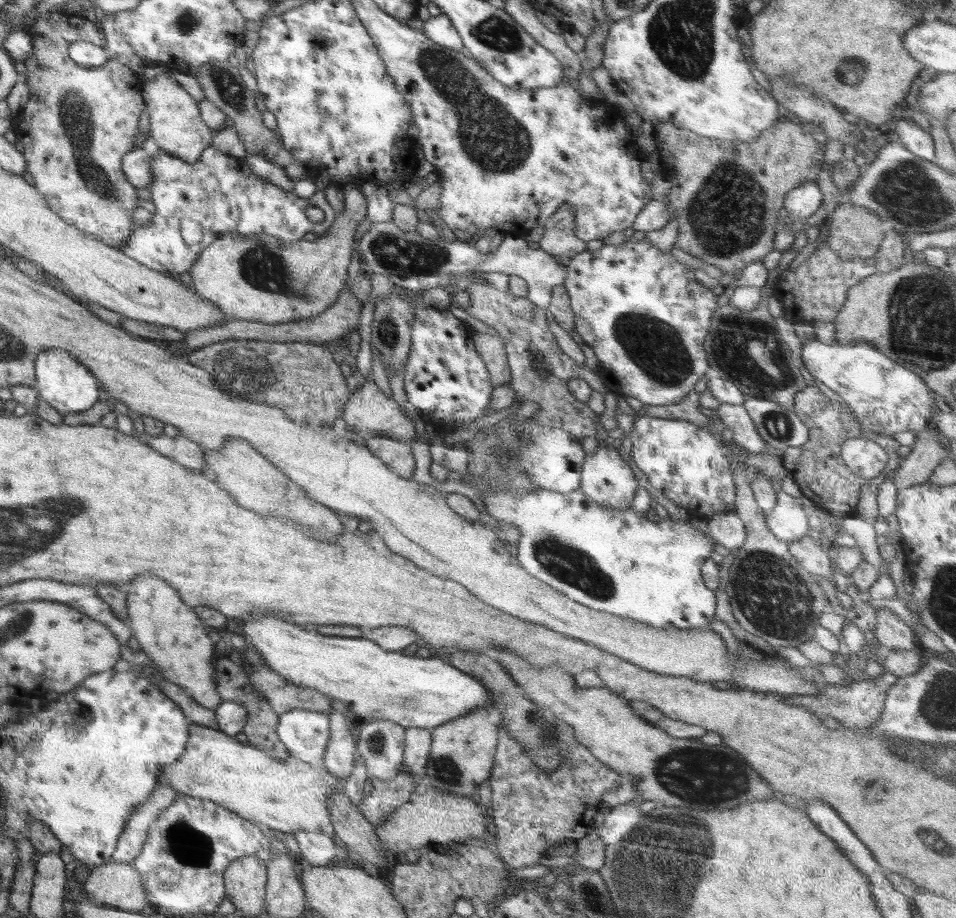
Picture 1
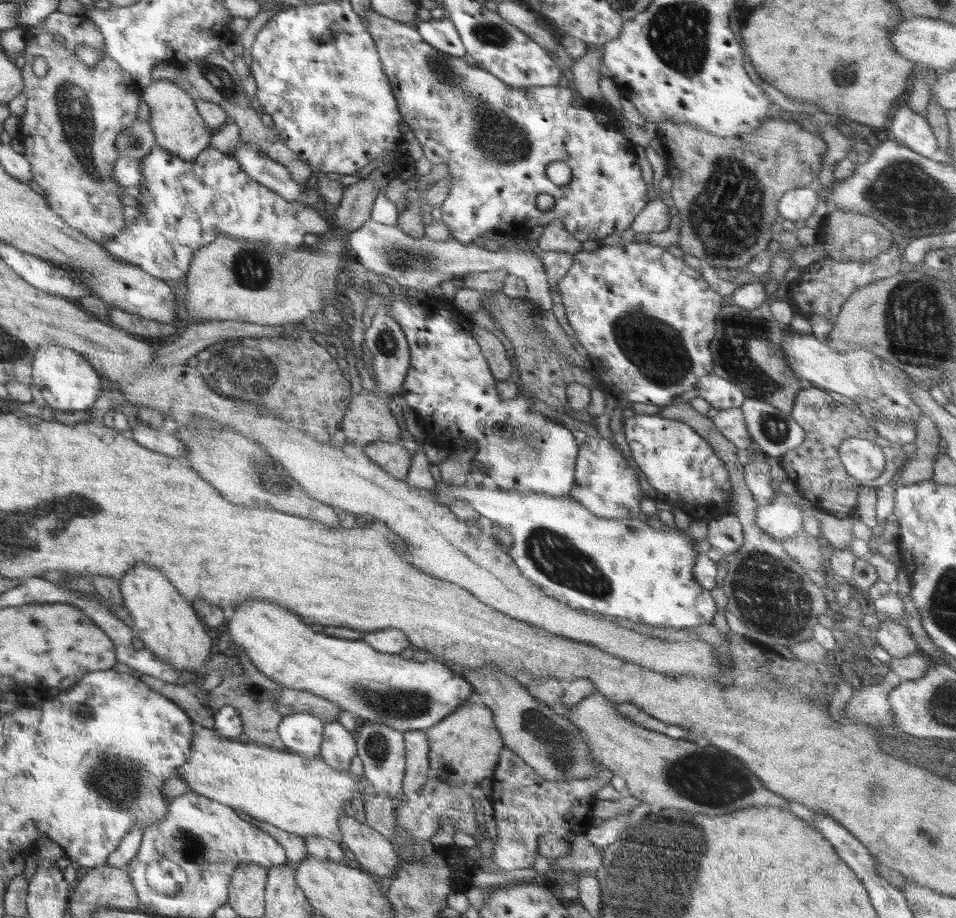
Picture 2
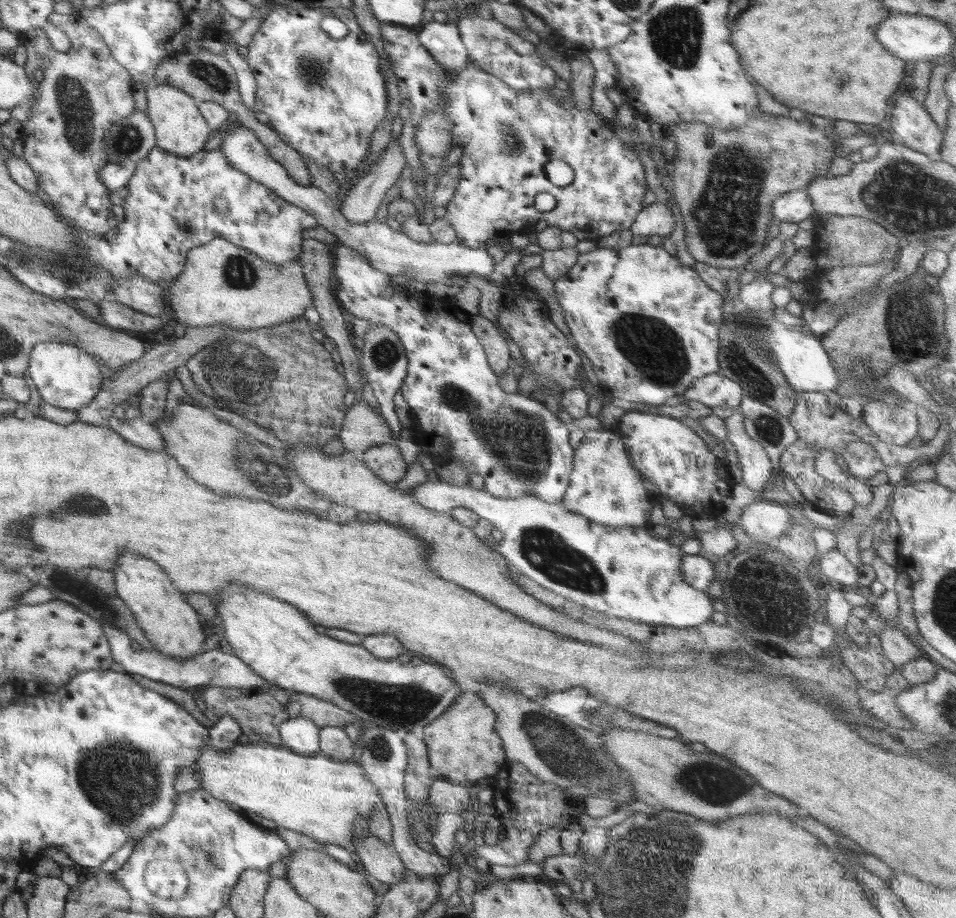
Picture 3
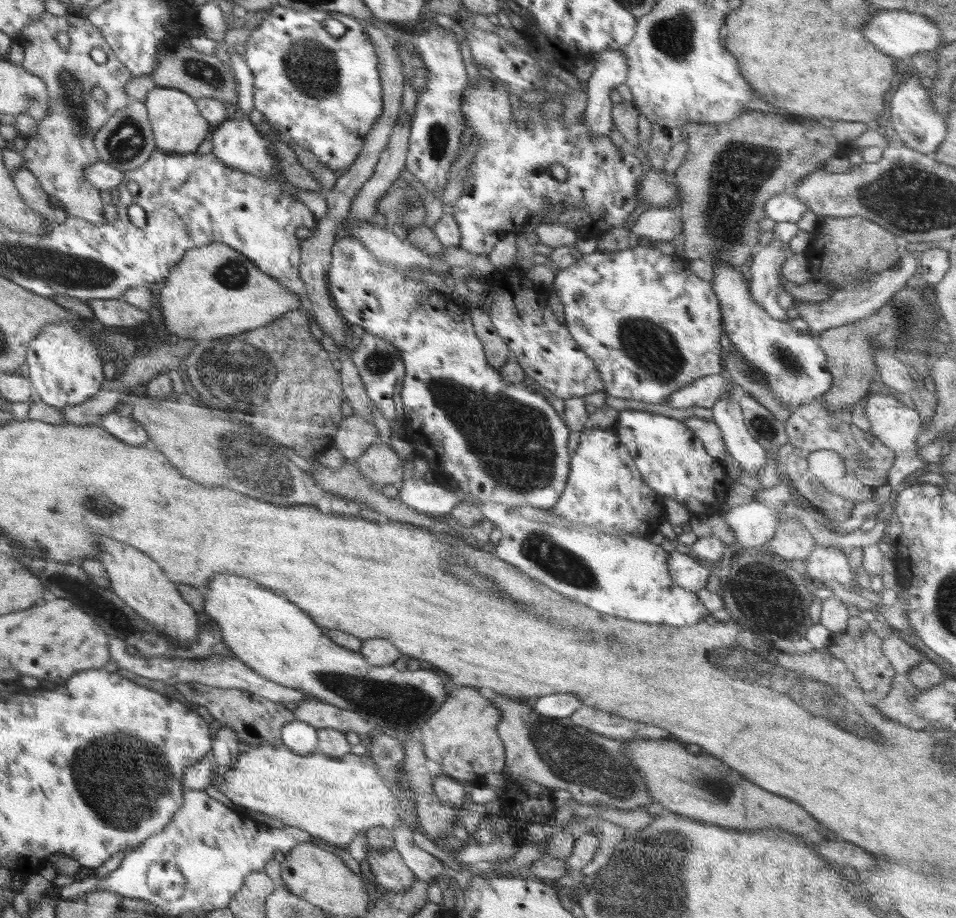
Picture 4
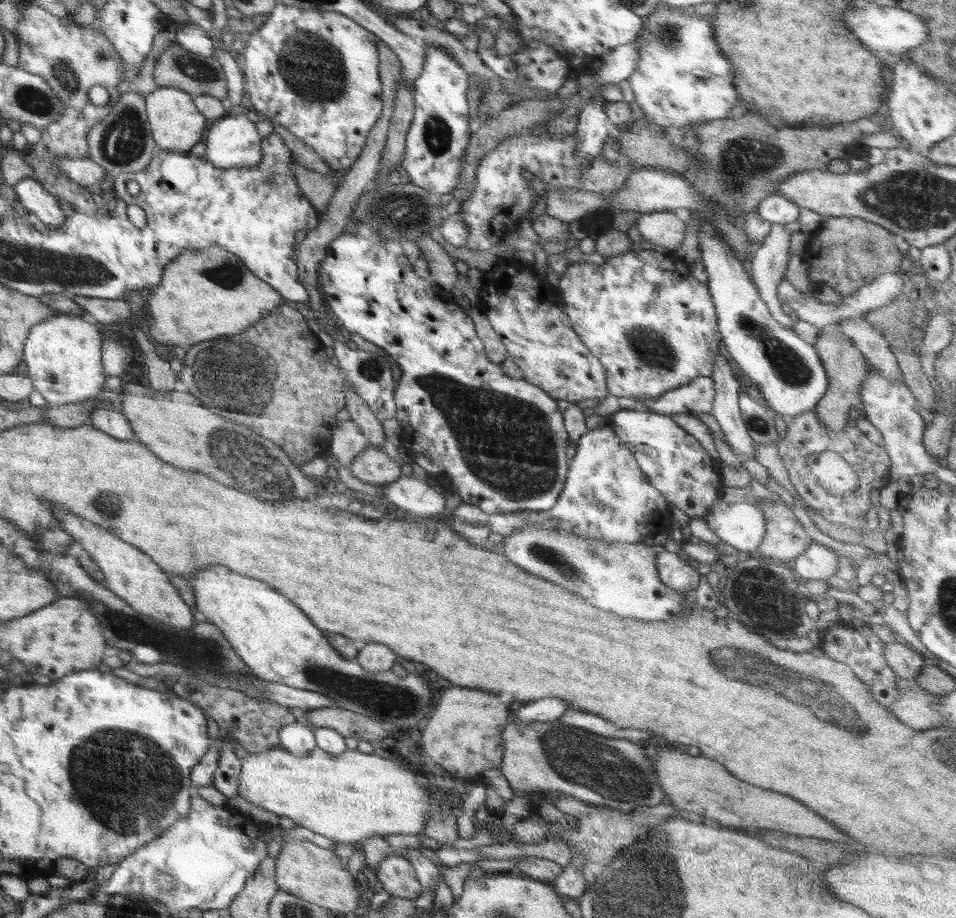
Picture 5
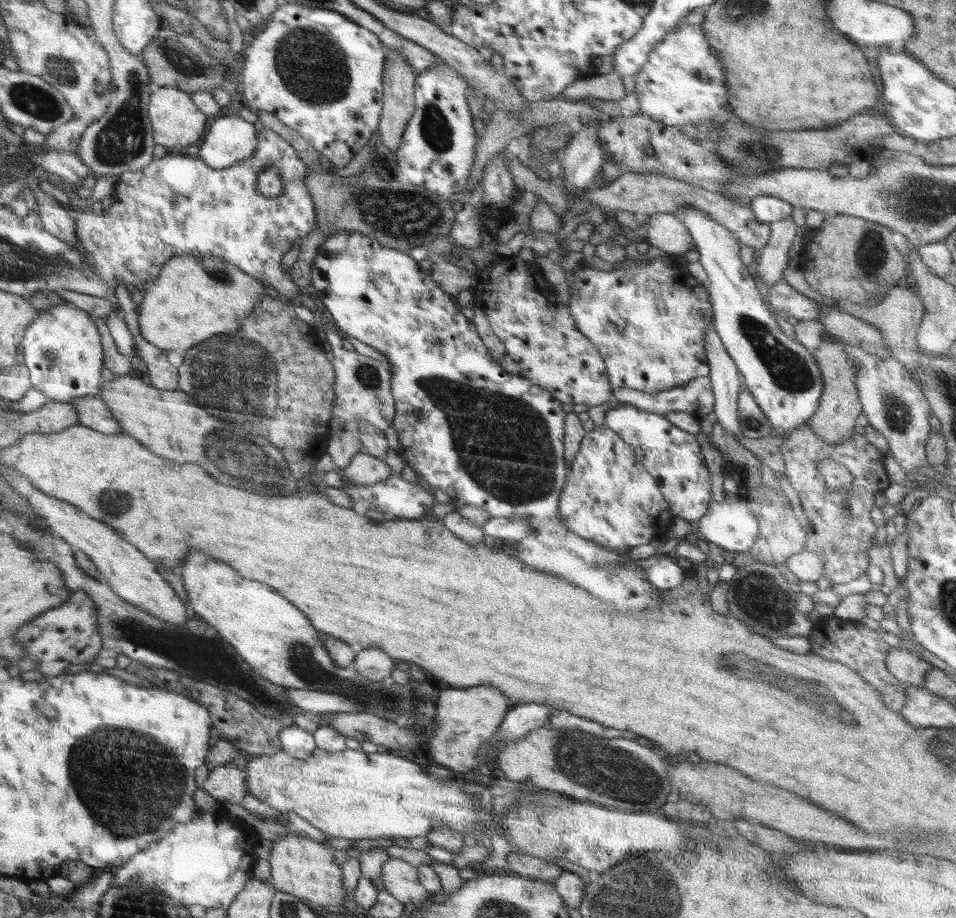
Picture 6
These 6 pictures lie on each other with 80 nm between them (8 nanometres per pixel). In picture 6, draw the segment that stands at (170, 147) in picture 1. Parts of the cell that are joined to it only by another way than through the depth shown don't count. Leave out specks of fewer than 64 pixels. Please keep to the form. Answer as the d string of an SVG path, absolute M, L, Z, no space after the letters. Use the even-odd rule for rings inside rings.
M159 87L149 98L149 119L153 128L155 144L161 144L168 151L181 151L182 148L194 144L202 132L206 131L207 116L193 103L191 93L176 87Z

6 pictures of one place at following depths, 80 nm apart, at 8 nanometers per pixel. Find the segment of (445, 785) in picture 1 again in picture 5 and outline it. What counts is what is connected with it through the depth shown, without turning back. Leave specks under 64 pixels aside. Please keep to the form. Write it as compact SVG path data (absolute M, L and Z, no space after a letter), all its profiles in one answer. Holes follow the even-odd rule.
M465 686L449 688L438 700L434 714L429 717L427 724L423 726L420 741L421 750L428 754L436 764L440 764L451 774L458 774L462 778L476 776L488 768L499 768L505 751L502 731L507 725L510 707L500 701L496 691L471 689Z

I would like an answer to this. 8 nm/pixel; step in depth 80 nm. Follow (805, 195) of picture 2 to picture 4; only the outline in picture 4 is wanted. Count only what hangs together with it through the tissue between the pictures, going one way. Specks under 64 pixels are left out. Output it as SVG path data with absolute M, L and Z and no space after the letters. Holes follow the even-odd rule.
M792 190L781 192L772 196L764 205L766 216L777 222L798 222L800 217L809 210L809 208L800 202L800 199Z

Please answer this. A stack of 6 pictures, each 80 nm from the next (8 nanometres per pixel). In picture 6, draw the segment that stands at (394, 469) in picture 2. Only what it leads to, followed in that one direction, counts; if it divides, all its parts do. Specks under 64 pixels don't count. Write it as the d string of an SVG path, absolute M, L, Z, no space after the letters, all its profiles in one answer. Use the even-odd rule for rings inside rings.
M358 452L344 469L344 476L354 485L371 485L390 478L392 471L386 461Z

